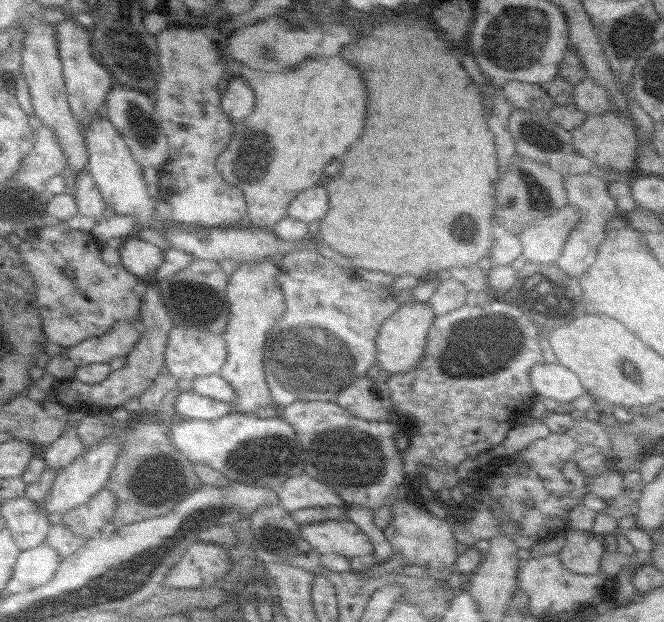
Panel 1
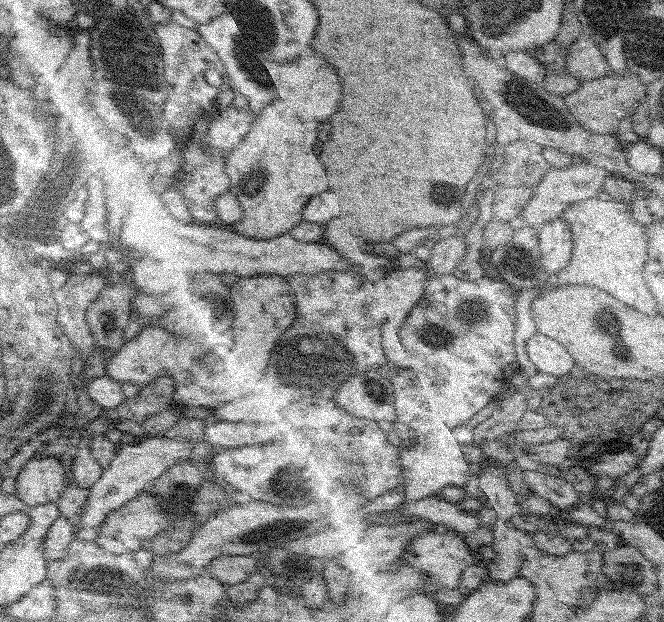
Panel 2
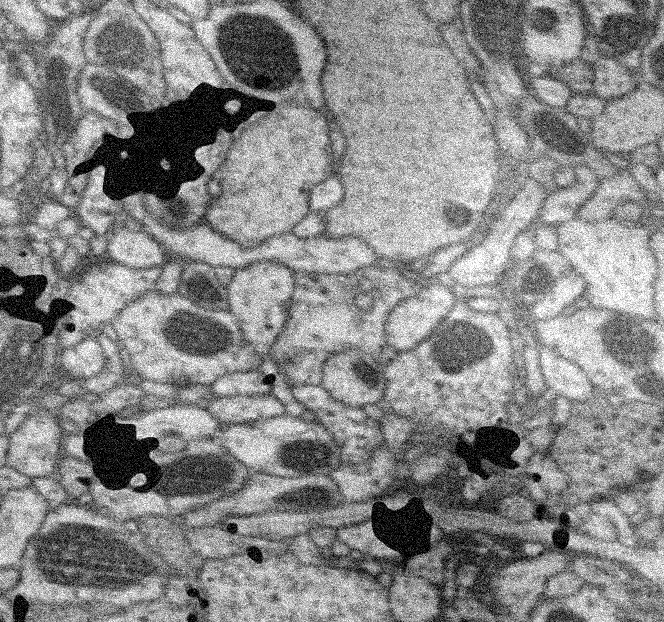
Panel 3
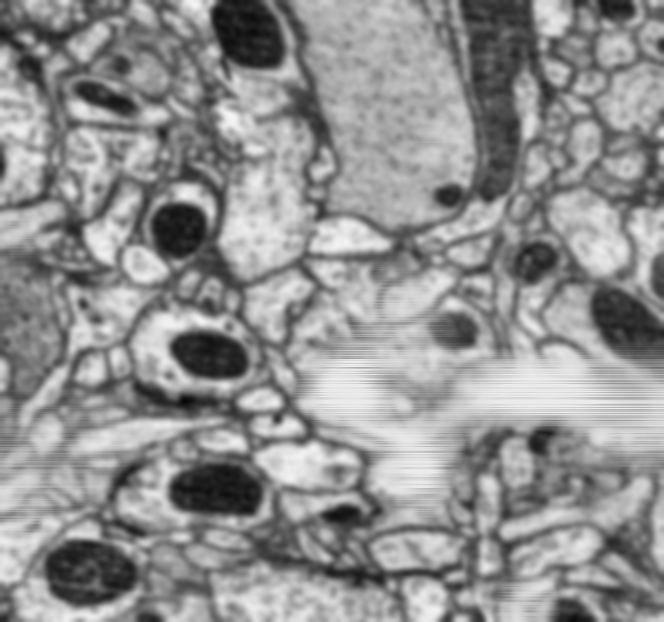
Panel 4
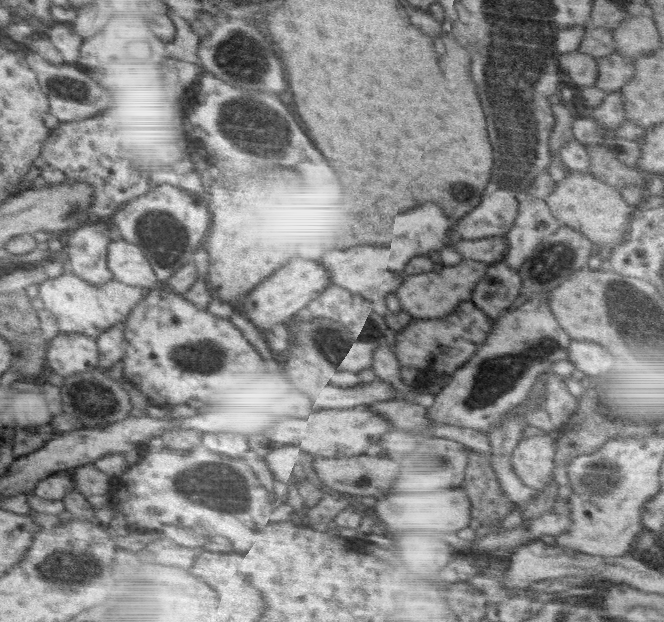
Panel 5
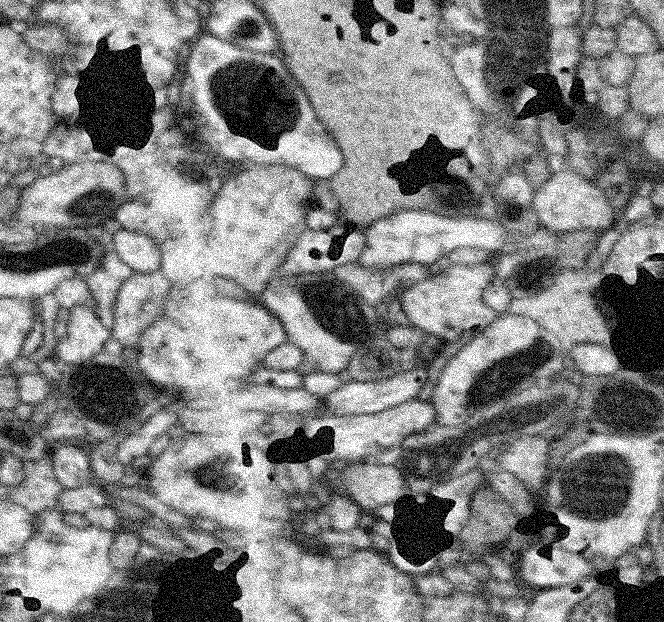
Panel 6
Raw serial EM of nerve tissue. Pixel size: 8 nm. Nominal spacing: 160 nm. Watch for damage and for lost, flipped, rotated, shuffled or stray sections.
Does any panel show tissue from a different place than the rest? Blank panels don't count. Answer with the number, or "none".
none

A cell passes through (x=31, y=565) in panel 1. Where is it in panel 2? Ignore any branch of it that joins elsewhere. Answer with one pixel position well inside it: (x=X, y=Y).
(x=41, y=605)

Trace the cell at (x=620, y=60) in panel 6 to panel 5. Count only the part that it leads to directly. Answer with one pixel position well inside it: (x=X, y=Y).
(x=615, y=71)

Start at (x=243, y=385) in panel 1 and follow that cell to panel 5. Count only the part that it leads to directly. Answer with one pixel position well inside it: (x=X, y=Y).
(x=280, y=298)

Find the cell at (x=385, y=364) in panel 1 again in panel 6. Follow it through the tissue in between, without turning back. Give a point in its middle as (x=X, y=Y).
(x=448, y=305)

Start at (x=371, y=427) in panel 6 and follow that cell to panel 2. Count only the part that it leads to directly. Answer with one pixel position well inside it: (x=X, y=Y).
(x=295, y=471)

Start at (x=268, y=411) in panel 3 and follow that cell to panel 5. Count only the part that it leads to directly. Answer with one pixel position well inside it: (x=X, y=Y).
(x=286, y=431)

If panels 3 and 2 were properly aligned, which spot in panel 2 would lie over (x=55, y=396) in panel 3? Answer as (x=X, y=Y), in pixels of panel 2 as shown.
(x=71, y=423)

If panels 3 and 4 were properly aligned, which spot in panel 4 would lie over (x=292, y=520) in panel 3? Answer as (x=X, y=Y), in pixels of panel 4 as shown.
(x=300, y=537)

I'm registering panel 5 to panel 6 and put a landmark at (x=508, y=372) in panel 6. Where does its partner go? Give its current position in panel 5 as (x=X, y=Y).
(x=517, y=365)

